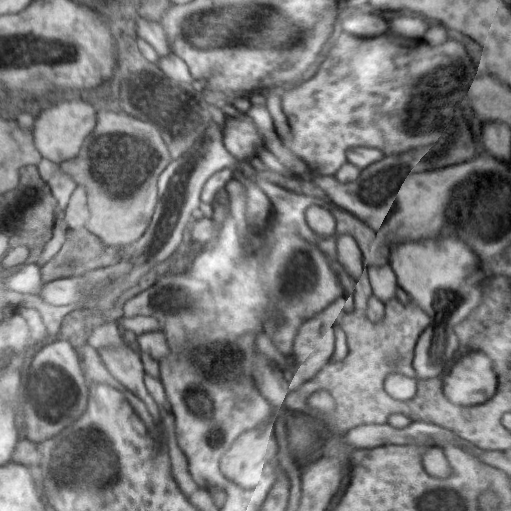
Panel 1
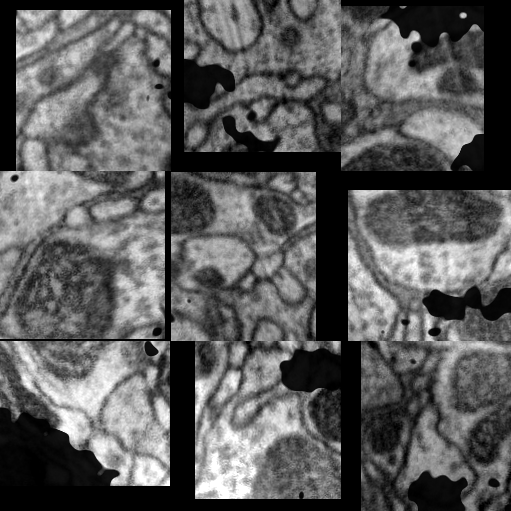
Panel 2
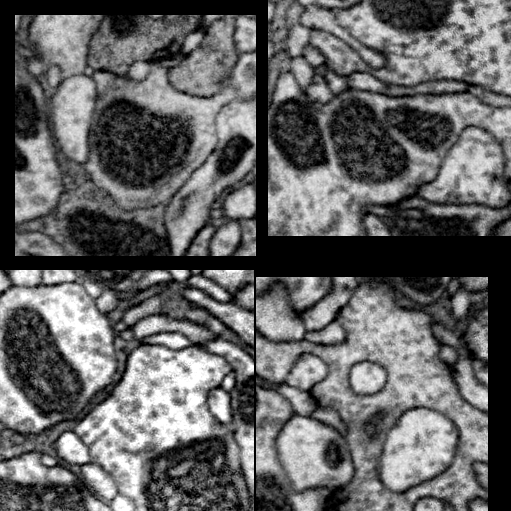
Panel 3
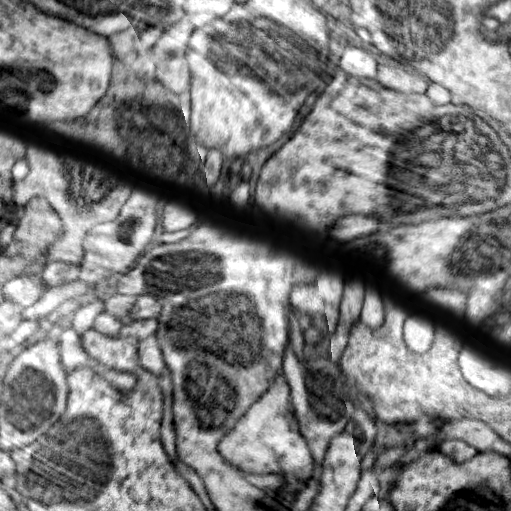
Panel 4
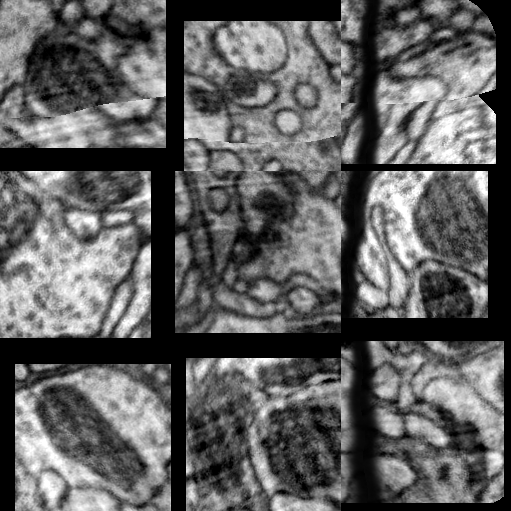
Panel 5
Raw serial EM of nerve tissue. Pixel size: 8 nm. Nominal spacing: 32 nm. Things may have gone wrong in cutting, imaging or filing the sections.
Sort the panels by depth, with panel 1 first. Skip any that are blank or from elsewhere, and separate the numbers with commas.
1, 5, 2, 3, 4

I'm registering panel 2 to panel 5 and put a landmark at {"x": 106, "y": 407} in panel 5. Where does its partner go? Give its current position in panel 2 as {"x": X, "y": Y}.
{"x": 425, "y": 249}

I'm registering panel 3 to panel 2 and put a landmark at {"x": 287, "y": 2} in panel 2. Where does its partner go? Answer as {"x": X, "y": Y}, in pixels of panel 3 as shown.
{"x": 377, "y": 394}

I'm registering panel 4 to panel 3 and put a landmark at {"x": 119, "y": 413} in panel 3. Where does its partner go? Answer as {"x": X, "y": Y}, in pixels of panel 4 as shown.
{"x": 329, "y": 121}

